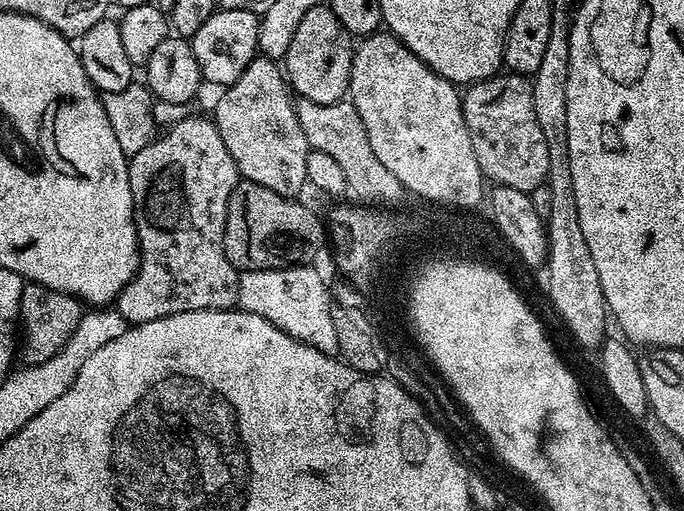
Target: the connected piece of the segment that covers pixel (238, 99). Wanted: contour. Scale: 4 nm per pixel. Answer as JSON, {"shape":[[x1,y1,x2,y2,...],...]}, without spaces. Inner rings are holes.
{"shape":[[257,55,243,74,225,87,222,100,214,107,214,119,216,129,222,134,222,142,226,142,226,150,230,150,230,158,234,158,243,179,258,182,258,186,266,186,266,190,274,190,274,194,279,196,299,197,299,192,308,184,306,158,310,149,306,134,302,134,302,126,298,126,290,85,277,61]]}

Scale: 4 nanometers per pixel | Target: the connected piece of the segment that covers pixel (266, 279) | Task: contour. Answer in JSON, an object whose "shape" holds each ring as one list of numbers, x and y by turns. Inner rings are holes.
{"shape":[[310,264,289,265,287,268,243,272,239,280,239,298,237,303,243,311,266,318,272,325,282,329,284,333,306,345,311,345,320,353,335,355,338,351,338,346,336,331,332,323,331,308,334,301,332,292,329,292,321,274,312,267,314,266]]}

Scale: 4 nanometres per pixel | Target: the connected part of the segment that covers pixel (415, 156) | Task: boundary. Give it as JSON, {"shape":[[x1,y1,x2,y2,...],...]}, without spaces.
{"shape":[[377,30,372,35,363,37,355,45,352,53,348,96,354,110,358,110,358,118,362,118,362,126,366,126,366,138,370,138,370,147,374,149,374,155,378,157,378,162,382,162,382,166,386,166,386,170,390,170,390,174,394,174,394,178,398,178,400,185,411,195,413,192,414,195,421,196,422,199,429,200,432,204,440,204,436,206,443,206,448,210,476,210,476,207,483,200,485,203,486,188,484,192,484,187,486,187,486,181,484,175,480,172,478,158,474,158,474,146,470,142,470,130,466,126,466,118,464,117,464,101,457,85,450,83,446,78,442,78,434,70,430,70,430,66,426,66,426,62,422,62,422,58,418,58,410,51,397,36,393,36,387,30]]}

